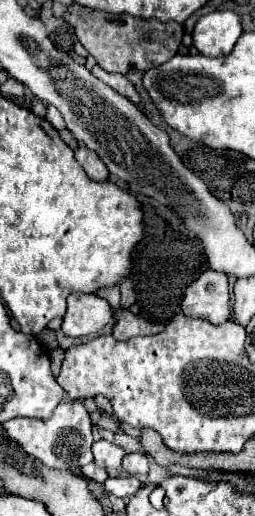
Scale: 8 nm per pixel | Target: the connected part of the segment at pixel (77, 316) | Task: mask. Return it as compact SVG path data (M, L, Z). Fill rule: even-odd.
M71 293L67 297L67 313L63 317L63 333L67 337L87 337L113 321L113 307L95 293Z

